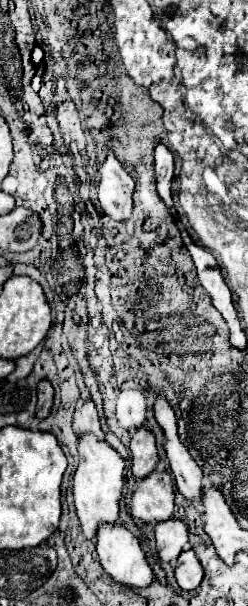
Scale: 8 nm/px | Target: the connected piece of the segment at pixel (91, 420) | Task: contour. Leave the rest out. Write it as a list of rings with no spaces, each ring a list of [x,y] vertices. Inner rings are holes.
[[[86,401],[82,403],[76,411],[74,411],[74,433],[78,437],[86,435],[86,433],[92,433],[96,435],[98,439],[104,439],[104,433],[100,429],[100,419],[98,419],[98,413],[96,413],[96,407],[92,401]]]

